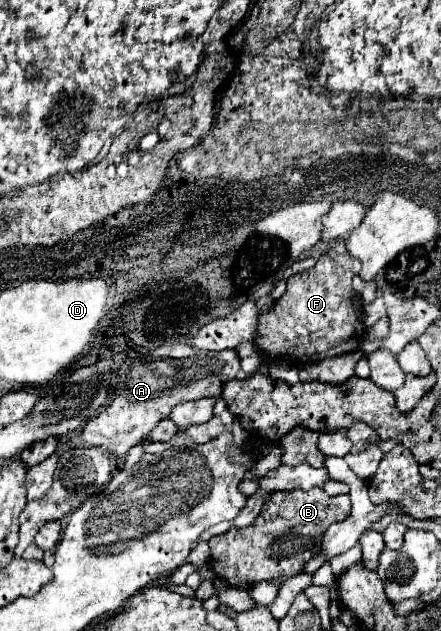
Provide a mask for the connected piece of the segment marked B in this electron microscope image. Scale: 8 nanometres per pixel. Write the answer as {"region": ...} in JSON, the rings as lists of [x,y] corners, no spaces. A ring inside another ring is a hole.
{"region":[[[314,487],[308,491],[296,489],[296,491],[276,491],[272,495],[272,499],[264,505],[264,511],[260,511],[258,519],[256,519],[256,531],[250,539],[246,539],[246,529],[230,529],[230,533],[222,533],[216,535],[208,541],[210,545],[210,565],[212,571],[222,577],[228,585],[232,587],[240,587],[240,589],[248,589],[248,585],[252,583],[260,583],[260,581],[286,581],[288,577],[294,577],[298,573],[304,571],[304,563],[310,561],[314,555],[320,553],[320,545],[322,545],[322,537],[328,529],[328,525],[344,521],[350,513],[350,497],[348,495],[328,495],[324,489]],[[268,529],[268,535],[278,537],[278,535],[286,535],[286,537],[296,537],[296,539],[266,539],[264,531]]]}

